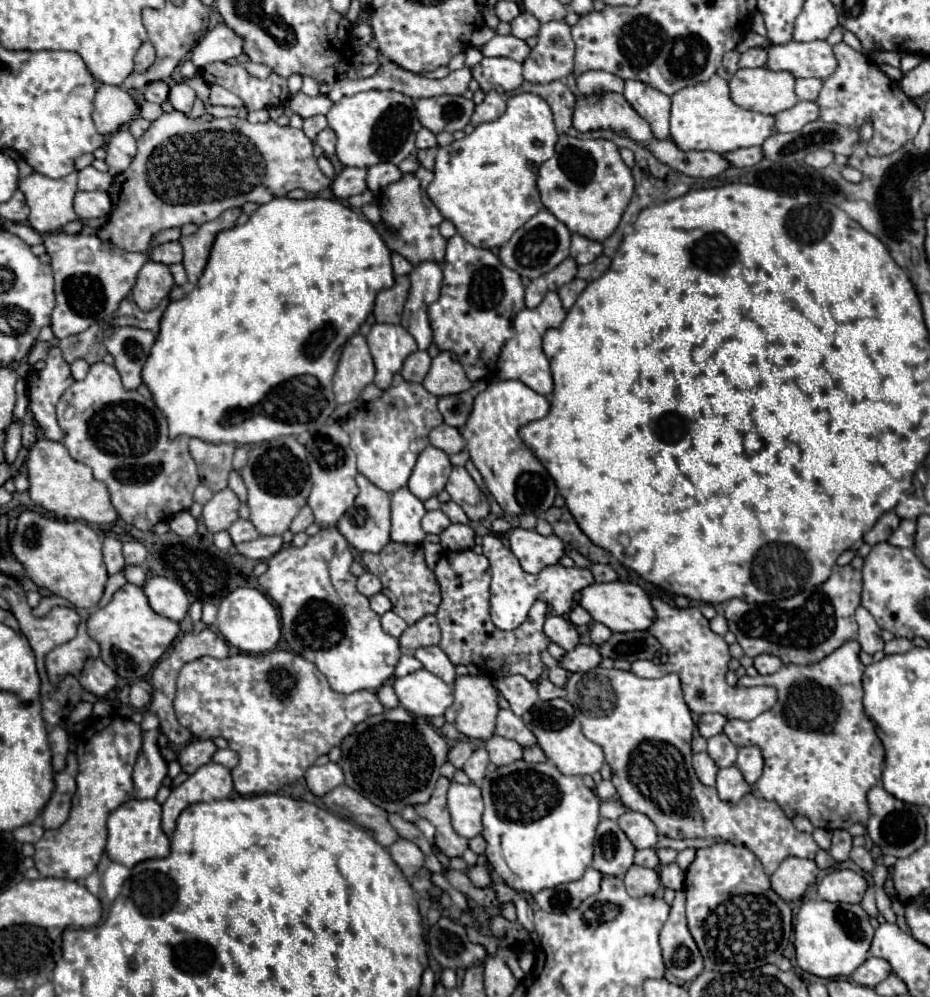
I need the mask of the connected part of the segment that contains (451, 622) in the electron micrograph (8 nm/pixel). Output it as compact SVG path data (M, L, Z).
M471 549L445 551L435 565L435 575L443 593L443 601L435 613L443 633L439 647L447 653L447 657L455 665L475 665L487 673L493 673L491 677L519 673L531 683L537 681L545 669L541 651L545 651L549 645L549 639L543 631L549 609L547 603L535 601L529 609L527 621L521 627L513 631L501 631L491 623L489 617L491 567L485 555L477 555Z

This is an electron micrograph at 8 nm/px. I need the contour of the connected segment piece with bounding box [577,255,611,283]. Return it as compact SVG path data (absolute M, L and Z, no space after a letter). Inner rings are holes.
M601 255L601 257L597 257L593 263L589 263L589 265L579 265L577 277L585 279L587 283L589 283L589 281L595 281L595 279L599 279L599 277L609 269L609 263L611 263L611 259L609 259L607 255Z

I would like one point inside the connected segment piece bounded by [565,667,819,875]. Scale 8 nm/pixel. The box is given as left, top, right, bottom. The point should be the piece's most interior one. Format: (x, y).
(644, 726)

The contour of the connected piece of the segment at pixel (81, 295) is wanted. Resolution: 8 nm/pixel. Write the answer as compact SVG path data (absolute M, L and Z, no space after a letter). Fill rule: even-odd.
M51 233L43 237L43 245L51 255L51 267L55 273L55 309L51 315L51 329L57 339L75 335L91 327L93 323L103 323L111 319L119 303L135 287L135 279L149 261L147 253L131 253L99 239L99 235L69 235Z

